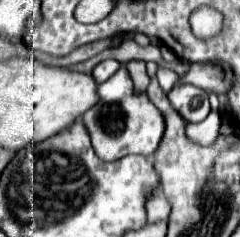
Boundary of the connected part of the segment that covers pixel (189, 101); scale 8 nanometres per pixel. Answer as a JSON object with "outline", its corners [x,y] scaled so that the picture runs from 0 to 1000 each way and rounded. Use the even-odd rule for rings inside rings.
{"outline":[[[733,363],[700,388],[700,422],[775,515],[833,515],[875,473],[867,397],[825,363]]]}

